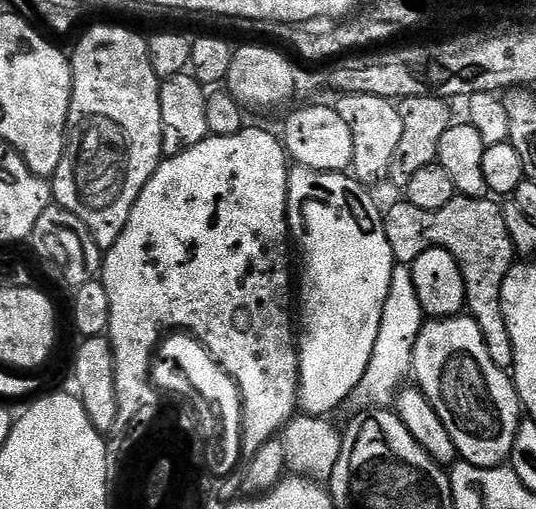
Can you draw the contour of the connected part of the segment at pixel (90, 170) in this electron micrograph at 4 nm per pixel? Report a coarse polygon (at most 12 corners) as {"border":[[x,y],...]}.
{"border":[[148,38],[70,50],[49,184],[111,249],[163,156]]}

